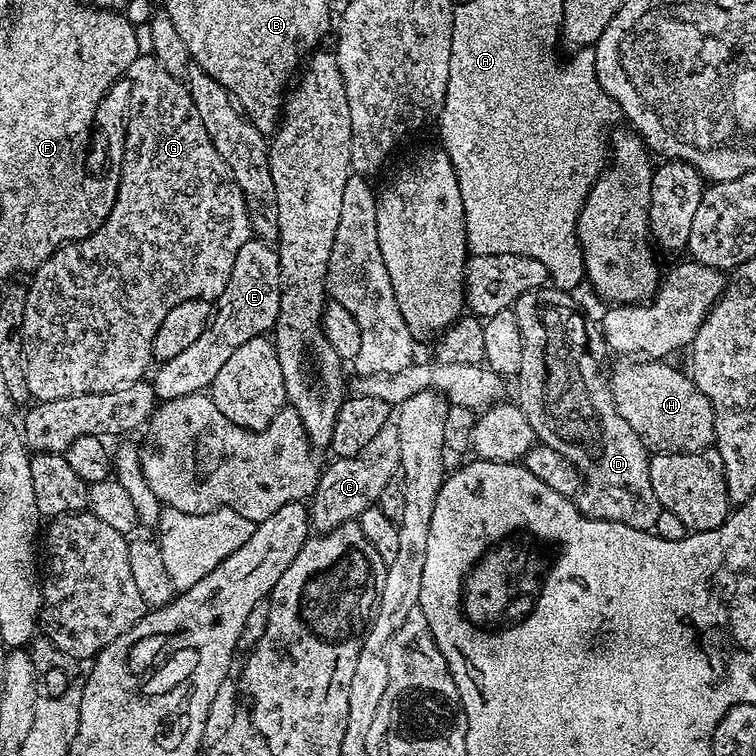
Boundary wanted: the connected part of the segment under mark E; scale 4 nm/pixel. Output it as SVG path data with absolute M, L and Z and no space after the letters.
M255 238L246 242L242 250L238 250L238 258L234 258L234 270L230 270L230 278L222 290L222 294L214 301L214 311L211 320L208 321L208 328L198 338L198 342L192 343L187 350L182 350L175 358L163 361L156 372L154 385L157 397L168 398L177 391L176 383L184 376L184 388L193 392L204 392L211 389L214 377L218 370L230 359L230 354L238 350L238 346L248 342L255 336L263 336L271 333L276 326L278 318L278 306L280 305L280 254L279 251L267 240Z

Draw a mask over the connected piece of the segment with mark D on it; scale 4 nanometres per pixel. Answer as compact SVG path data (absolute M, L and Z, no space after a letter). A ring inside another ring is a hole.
M545 286L530 290L516 299L514 311L522 334L522 366L514 377L515 403L522 414L526 414L526 422L530 422L530 430L534 430L539 443L550 446L550 450L558 454L564 450L563 454L574 458L581 478L574 503L585 518L618 522L628 529L652 532L662 517L662 509L658 494L654 494L654 486L650 486L649 449L644 447L642 438L630 430L626 418L618 414L609 381L596 373L596 360L588 349L588 324L572 298L555 286Z

